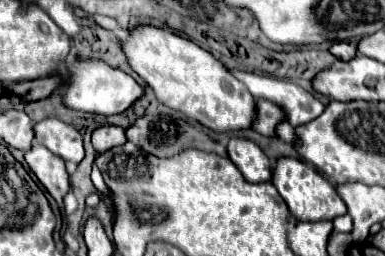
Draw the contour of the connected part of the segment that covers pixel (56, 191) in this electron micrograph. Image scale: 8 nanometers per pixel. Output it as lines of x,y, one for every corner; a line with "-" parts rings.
33,145
25,153
25,161
29,169
37,175
37,179
43,183
43,187
51,193
51,197
61,207
65,193
69,191
69,175
65,171
65,163
61,157
53,155
41,145

